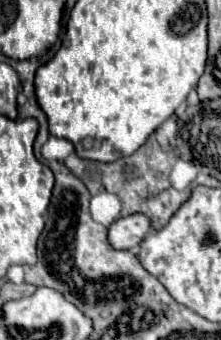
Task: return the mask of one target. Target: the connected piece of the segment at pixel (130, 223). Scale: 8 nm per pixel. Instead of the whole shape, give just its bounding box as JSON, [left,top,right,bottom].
[109,215,151,249]

